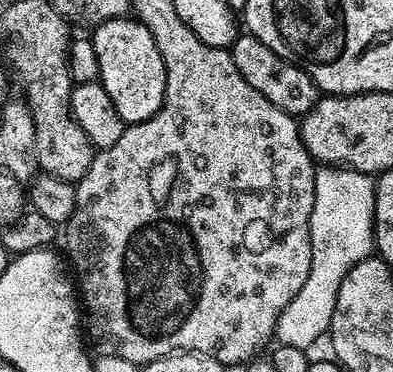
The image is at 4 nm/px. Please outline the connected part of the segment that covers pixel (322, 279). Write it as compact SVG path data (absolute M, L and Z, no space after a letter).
M323 165L315 173L313 213L309 221L311 234L311 268L301 293L289 301L275 326L275 339L307 351L331 329L341 281L361 261L372 258L375 249L375 185L372 176L352 167Z

